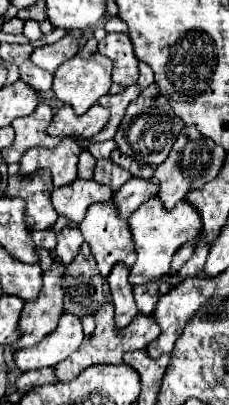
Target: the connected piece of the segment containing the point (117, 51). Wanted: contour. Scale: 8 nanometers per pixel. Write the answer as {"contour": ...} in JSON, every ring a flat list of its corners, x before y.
{"contour":[[111,32,99,42,99,52,113,62,113,82,129,86,137,82,137,58,133,56,133,44,127,34]]}

